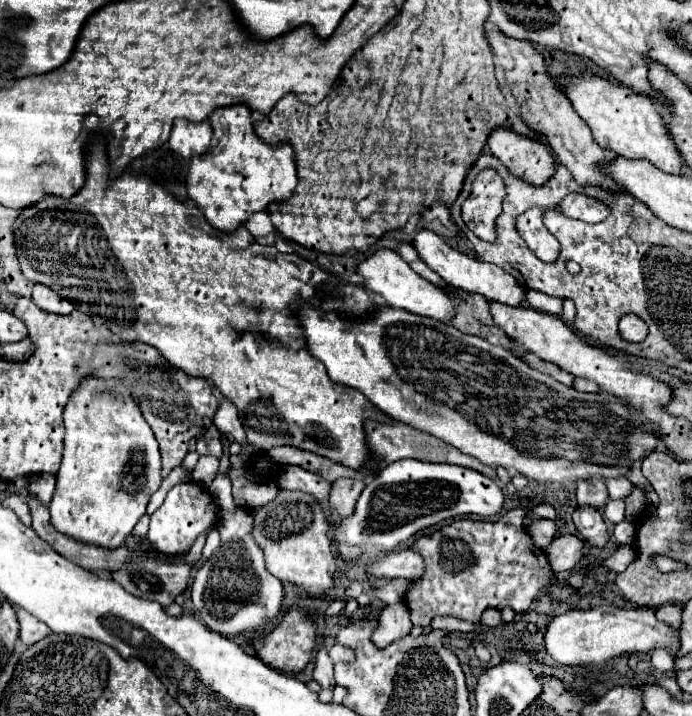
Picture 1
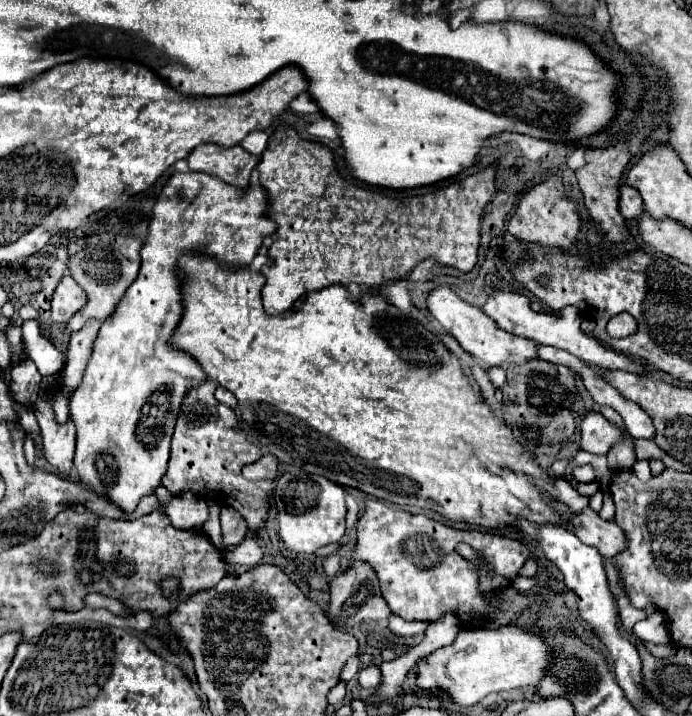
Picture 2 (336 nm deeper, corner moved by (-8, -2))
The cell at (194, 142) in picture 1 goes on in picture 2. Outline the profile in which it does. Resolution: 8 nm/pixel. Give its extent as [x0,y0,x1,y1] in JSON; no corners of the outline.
[187,144,259,190]

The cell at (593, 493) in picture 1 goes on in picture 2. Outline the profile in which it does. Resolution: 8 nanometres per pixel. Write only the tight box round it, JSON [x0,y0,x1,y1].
[571,466,595,482]

